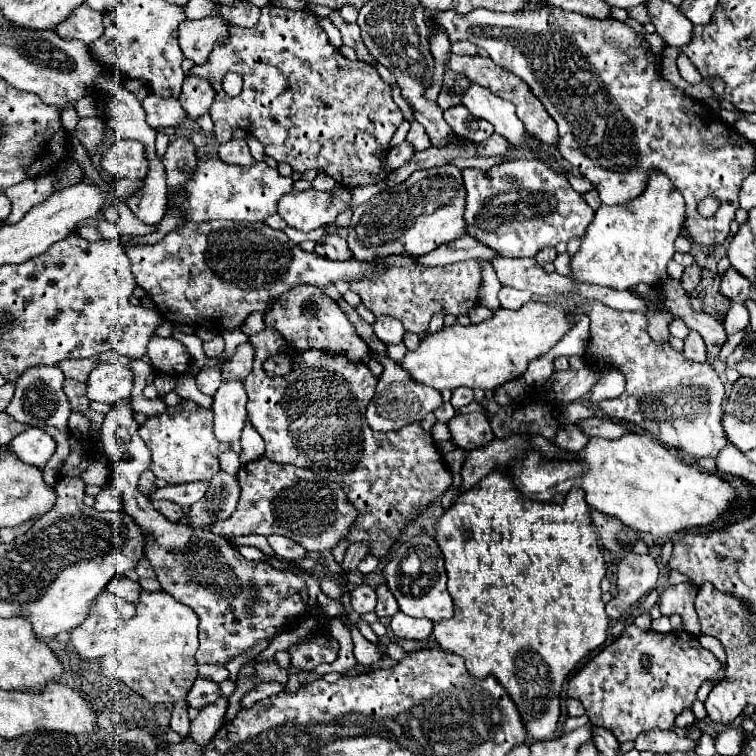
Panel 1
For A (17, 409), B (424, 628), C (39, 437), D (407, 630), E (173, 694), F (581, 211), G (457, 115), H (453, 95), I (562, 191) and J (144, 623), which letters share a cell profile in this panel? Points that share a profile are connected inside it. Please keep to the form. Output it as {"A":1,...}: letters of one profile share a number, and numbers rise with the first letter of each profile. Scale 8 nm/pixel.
{"A":1,"B":2,"C":3,"D":2,"E":4,"F":5,"G":6,"H":7,"I":5,"J":4}

